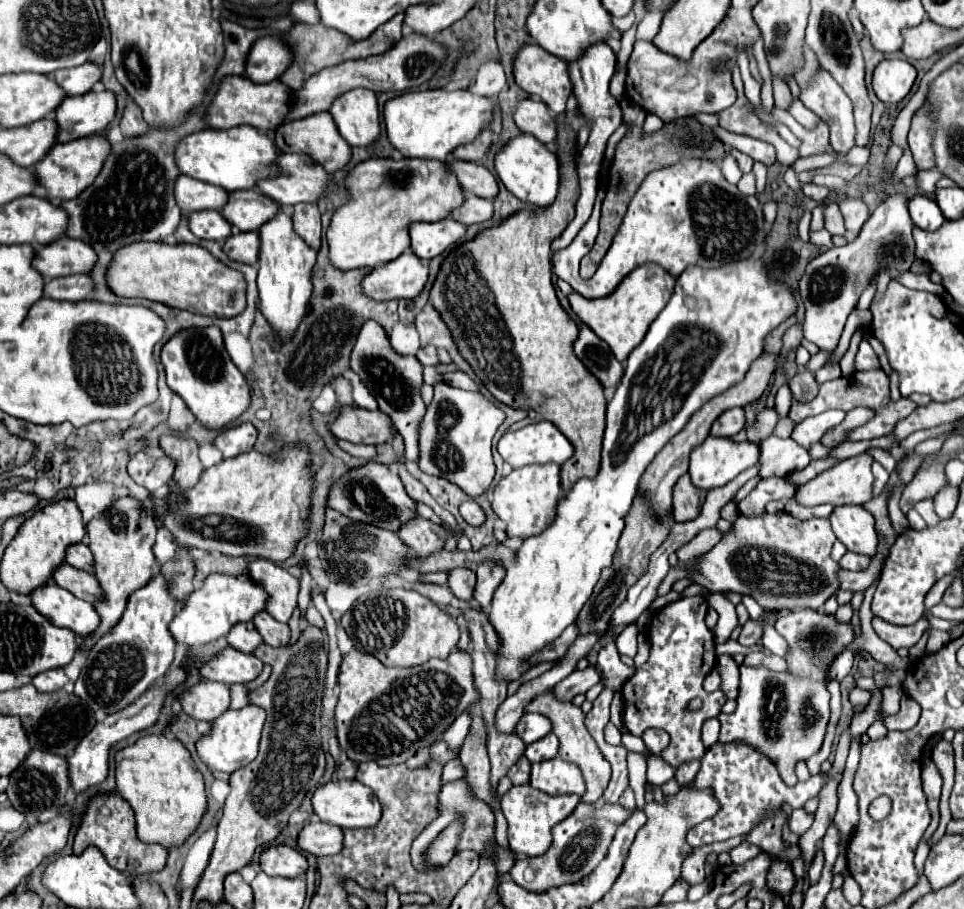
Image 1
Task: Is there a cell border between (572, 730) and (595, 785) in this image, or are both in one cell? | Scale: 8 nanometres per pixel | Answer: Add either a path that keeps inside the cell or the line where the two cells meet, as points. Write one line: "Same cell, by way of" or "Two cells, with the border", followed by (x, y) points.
Same cell, by way of (583, 758)

